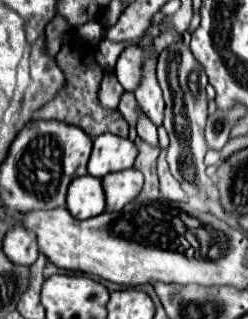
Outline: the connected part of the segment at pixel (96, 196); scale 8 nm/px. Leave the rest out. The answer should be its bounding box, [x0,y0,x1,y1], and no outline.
[68,176,104,220]

